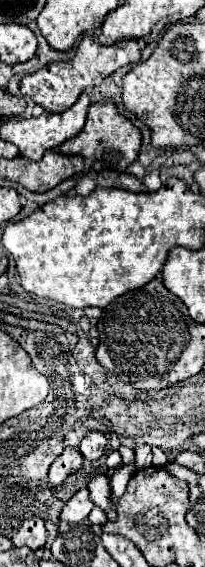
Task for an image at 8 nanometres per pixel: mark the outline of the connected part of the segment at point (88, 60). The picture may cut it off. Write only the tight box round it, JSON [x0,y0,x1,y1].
[20,36,140,112]

